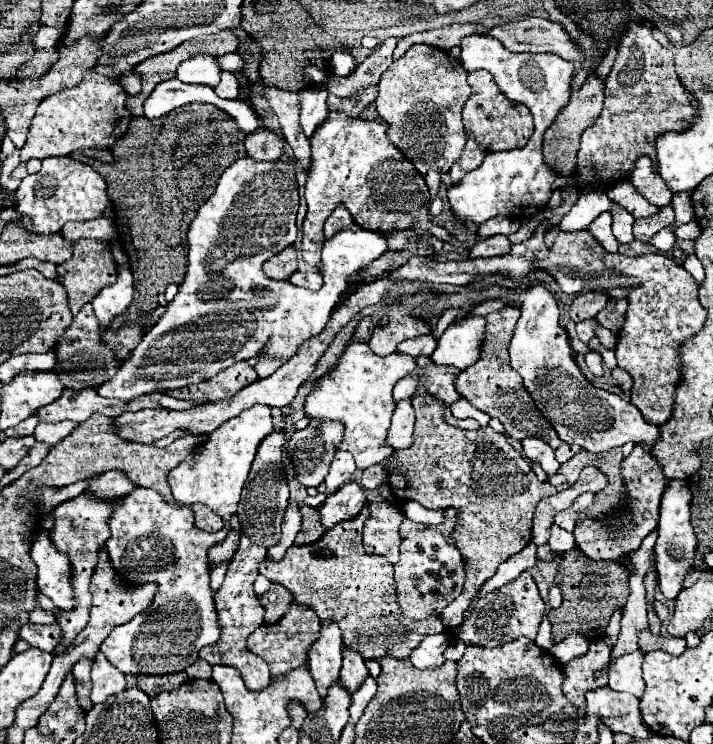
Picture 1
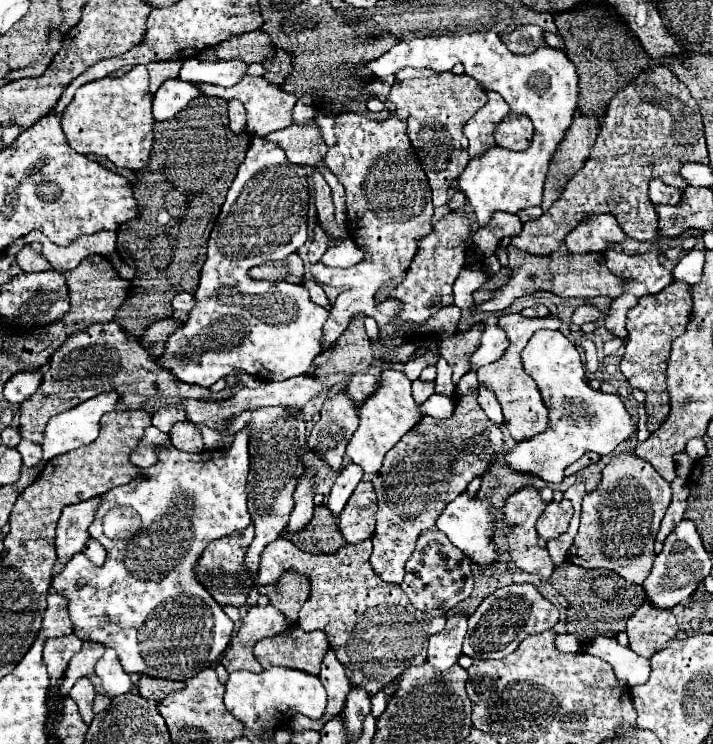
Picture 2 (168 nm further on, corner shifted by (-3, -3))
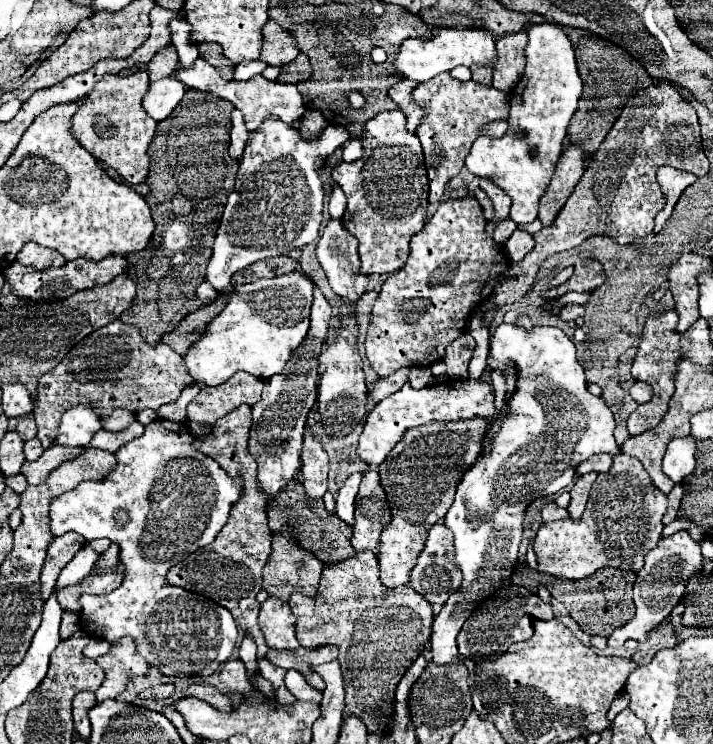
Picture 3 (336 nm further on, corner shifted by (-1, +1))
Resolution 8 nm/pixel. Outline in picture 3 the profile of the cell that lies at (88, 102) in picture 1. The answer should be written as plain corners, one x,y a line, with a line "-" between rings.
138,70
130,76
106,74
94,90
80,100
78,112
72,116
72,136
96,158
114,168
128,184
140,184
148,176
148,146
154,140
156,120
142,108
142,98
148,90
148,72

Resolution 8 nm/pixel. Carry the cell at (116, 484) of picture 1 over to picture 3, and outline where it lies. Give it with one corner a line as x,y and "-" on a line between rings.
66,532
64,536
58,536
50,542
50,550
42,568
40,584
42,584
42,600
48,600
48,596
54,590
56,578
60,570
76,556
76,552
86,544
86,540
76,532

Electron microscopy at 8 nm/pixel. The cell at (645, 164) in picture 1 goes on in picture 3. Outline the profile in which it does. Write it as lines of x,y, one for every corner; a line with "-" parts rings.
662,166
662,168
658,170
658,176
656,176
656,178
658,178
658,184
660,184
664,196
666,196
666,206
664,206
664,210
658,212
658,216
656,216
656,226
654,226
654,232
660,232
662,226
664,226
664,222
670,218
670,214
672,214
678,198
682,196
682,192
684,192
690,184
696,182
696,178
694,178
694,174
690,174
690,172
674,170
674,168
670,168
670,166

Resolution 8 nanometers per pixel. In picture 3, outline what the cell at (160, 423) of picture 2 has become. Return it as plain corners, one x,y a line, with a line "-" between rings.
236,372
220,386
204,386
200,394
188,404
188,418
200,424
214,424
218,418
238,408
240,404
256,404
264,382
246,372

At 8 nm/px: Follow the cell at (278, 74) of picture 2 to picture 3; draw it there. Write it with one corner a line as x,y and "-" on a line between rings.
298,54
298,58
290,66
282,68
278,80
280,82
292,82
292,84
296,84
296,82
306,80
310,76
310,72
312,72
312,68
310,68
308,58
304,54

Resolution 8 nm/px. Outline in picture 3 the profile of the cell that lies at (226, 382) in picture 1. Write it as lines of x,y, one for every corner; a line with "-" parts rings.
114,320
74,346
62,362
38,380
32,418
38,426
38,440
50,448
56,438
56,428
64,410
76,404
96,404
96,414
102,418
114,408
124,408
138,414
144,408
158,410
164,404
176,402
180,392
194,380
182,370
182,356
166,344
150,346
144,342
136,326

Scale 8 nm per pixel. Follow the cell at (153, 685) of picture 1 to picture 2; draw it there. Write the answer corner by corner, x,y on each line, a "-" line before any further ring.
142,676
140,684
138,684
140,696
150,700
150,702
160,702
170,692
176,692
176,690
182,690
182,688
184,688
184,682
172,682
172,680
150,678
150,676

